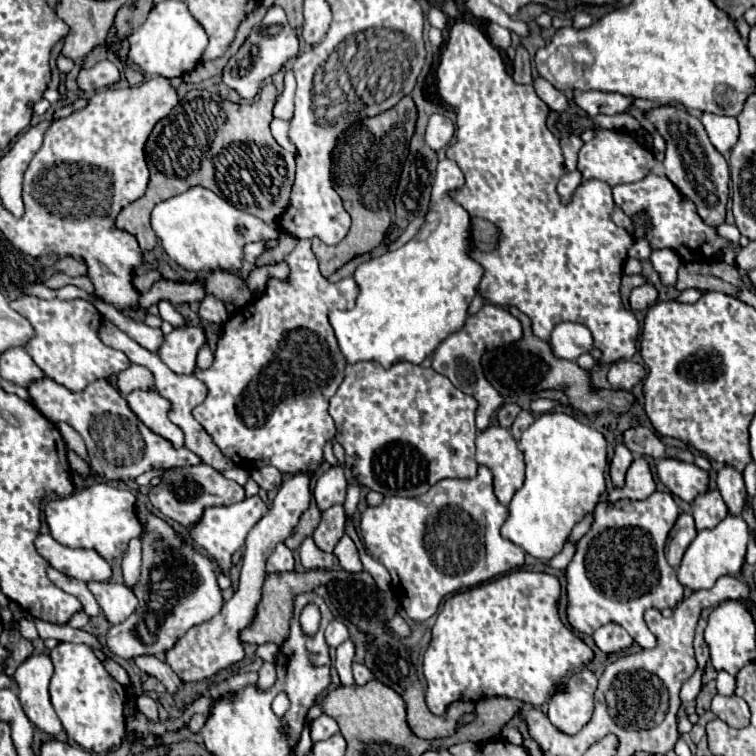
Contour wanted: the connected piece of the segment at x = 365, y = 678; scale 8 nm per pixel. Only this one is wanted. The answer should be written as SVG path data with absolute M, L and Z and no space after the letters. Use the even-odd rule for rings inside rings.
M354 664L354 678L356 678L356 684L366 684L374 678L374 674L364 664Z

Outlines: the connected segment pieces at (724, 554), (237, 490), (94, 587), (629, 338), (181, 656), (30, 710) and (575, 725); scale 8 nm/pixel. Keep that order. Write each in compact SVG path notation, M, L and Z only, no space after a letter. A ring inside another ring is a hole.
M728 514L716 528L700 530L692 540L692 544L686 548L682 564L678 568L680 584L690 590L702 590L712 588L720 576L738 574L744 564L746 542L748 542L748 524L742 520L742 516Z
M208 464L188 466L188 468L172 468L166 470L162 476L162 482L158 486L152 486L148 492L150 504L160 510L164 516L176 520L182 526L192 526L200 520L204 508L208 506L228 506L234 502L244 500L244 488L228 478L224 478L218 470L214 470Z
M88 582L88 590L94 594L110 624L124 622L138 606L138 600L130 588L114 582Z
M456 22L450 28L440 64L436 68L438 92L456 110L458 132L456 142L448 146L446 156L464 170L464 186L452 194L470 216L484 218L498 226L500 238L494 252L472 252L470 256L484 268L478 284L478 294L496 306L516 306L532 320L532 332L548 340L552 328L562 320L584 324L594 338L594 348L600 350L598 366L608 366L618 360L628 360L636 354L640 324L628 312L620 298L620 278L624 258L632 246L632 238L624 228L618 228L610 214L614 210L612 188L600 180L578 186L572 200L564 204L556 192L556 184L564 174L564 156L558 138L548 130L546 118L550 108L536 96L532 84L516 84L506 72L500 52L488 38L468 22Z
M296 474L284 480L284 484L280 486L276 498L272 500L272 506L268 508L266 516L250 530L248 538L246 538L246 548L244 548L244 560L242 560L242 574L240 574L240 586L236 590L236 594L222 606L222 610L208 622L194 626L186 632L186 636L182 636L176 646L172 650L166 652L166 662L168 666L186 682L194 682L194 680L204 680L220 670L228 670L234 664L238 664L244 658L244 650L242 650L242 642L238 638L240 630L248 628L248 624L252 624L254 616L256 616L256 606L260 602L260 594L262 594L262 584L266 578L266 558L272 554L272 548L280 542L284 542L294 526L298 524L298 518L302 516L302 512L308 510L310 504L310 478L308 474Z
M46 654L30 656L14 674L18 684L18 698L28 720L48 736L58 736L62 724L50 704L48 682L52 678L52 662Z
M578 670L566 680L566 690L552 696L548 720L564 734L574 736L588 724L594 712L594 692L598 678L590 670Z

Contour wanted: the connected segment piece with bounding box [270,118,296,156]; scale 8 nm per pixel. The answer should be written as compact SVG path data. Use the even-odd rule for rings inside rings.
M274 118L272 124L270 124L270 128L272 128L272 136L276 138L276 142L278 142L284 150L288 150L292 156L296 156L296 146L294 146L292 140L288 138L288 128L290 128L290 124L284 122L284 120Z

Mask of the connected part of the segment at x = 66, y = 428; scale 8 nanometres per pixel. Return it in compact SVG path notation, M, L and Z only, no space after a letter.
M58 422L56 428L60 430L62 438L66 440L66 446L68 446L70 450L74 450L78 456L82 456L84 460L88 460L88 452L86 452L86 446L84 446L82 436L80 436L70 424L64 424L64 422Z

